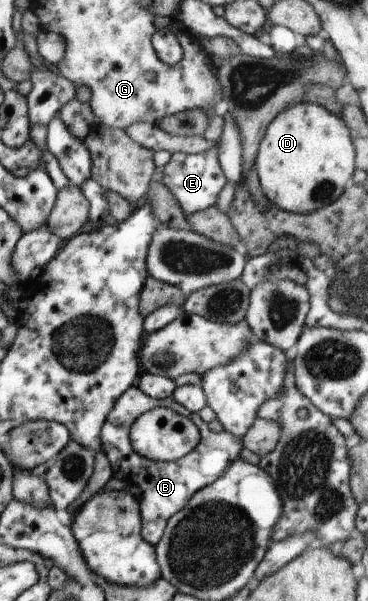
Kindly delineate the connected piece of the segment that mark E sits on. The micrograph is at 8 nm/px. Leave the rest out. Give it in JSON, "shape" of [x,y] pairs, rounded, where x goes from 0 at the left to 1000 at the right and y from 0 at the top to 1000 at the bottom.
{"shape":[[[590,236],[576,238],[573,245],[552,255],[524,258],[465,255],[459,268],[440,278],[438,300],[486,339],[500,359],[582,343],[595,319],[617,301],[598,283],[587,248]]]}

